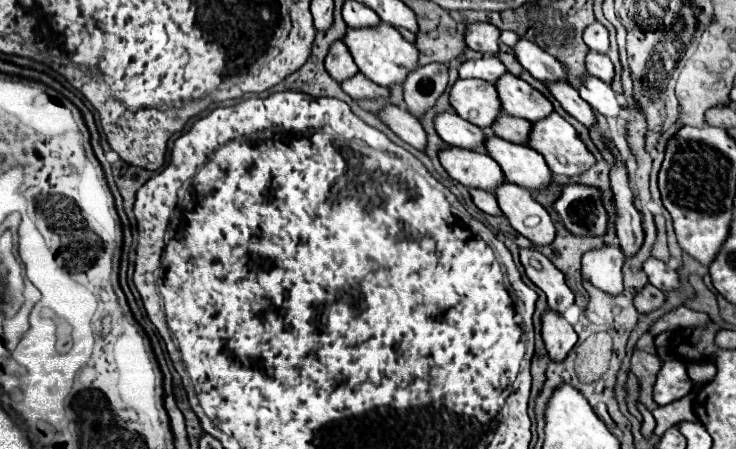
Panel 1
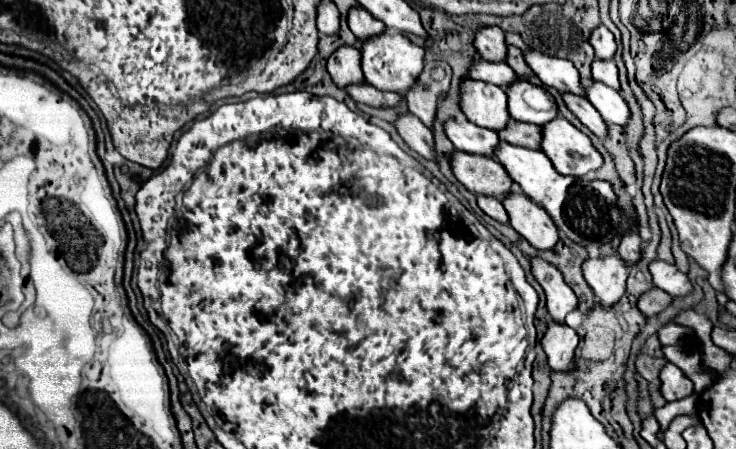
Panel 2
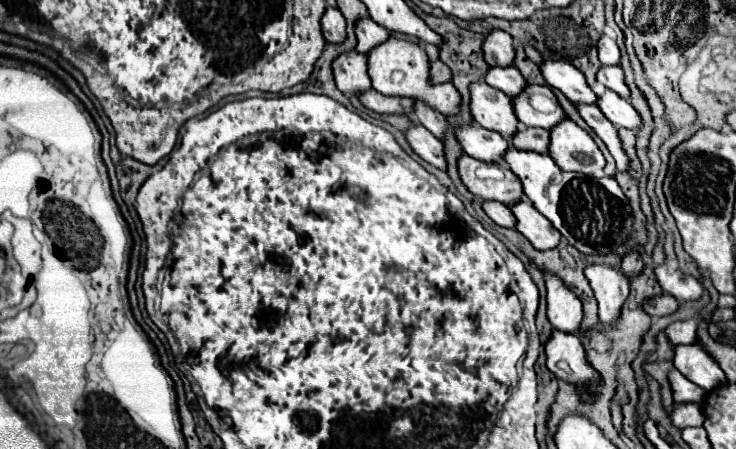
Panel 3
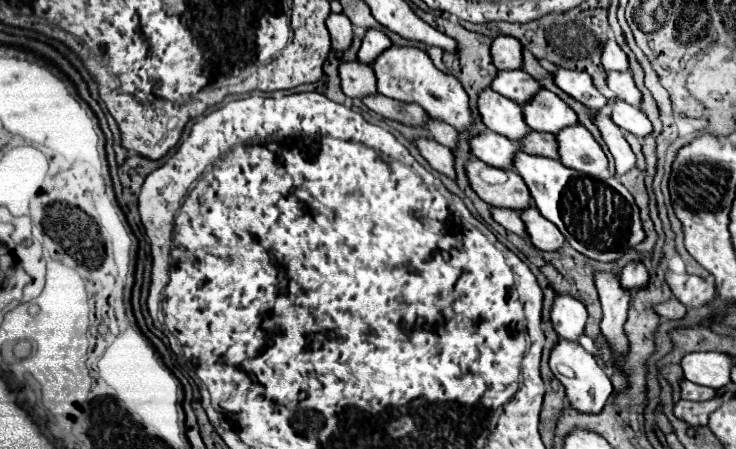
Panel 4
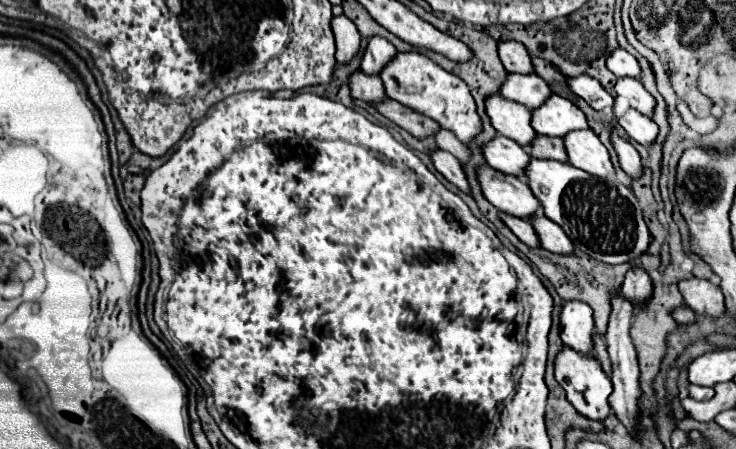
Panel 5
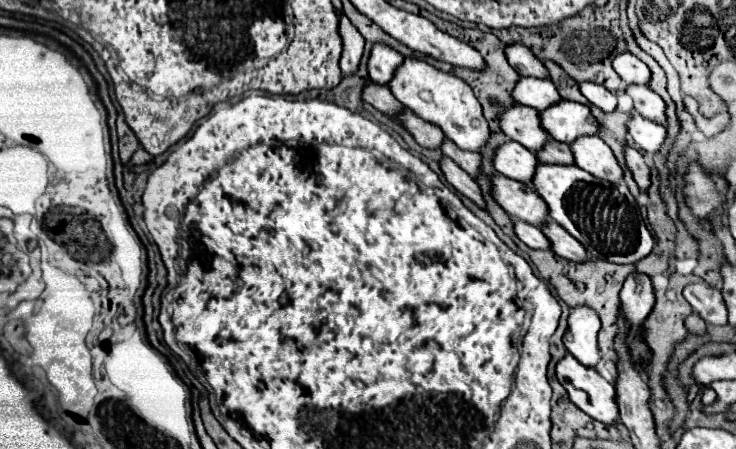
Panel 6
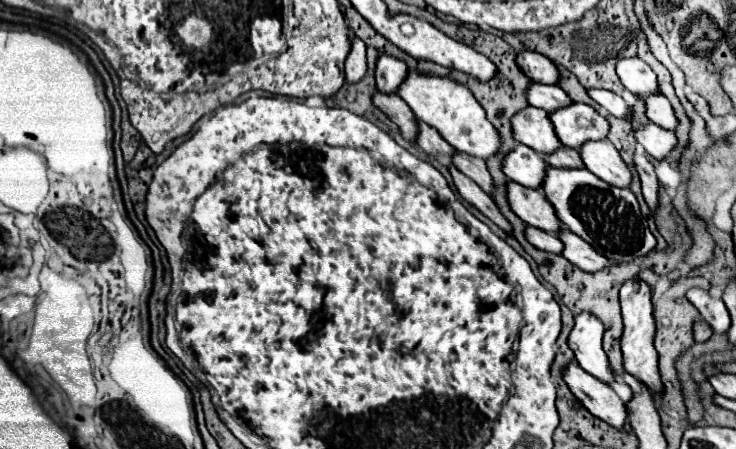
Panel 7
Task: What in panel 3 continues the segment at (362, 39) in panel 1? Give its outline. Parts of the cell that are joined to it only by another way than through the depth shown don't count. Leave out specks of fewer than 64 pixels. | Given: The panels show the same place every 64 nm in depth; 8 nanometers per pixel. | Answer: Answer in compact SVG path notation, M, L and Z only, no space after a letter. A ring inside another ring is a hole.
M390 36L386 42L378 44L368 52L368 76L372 80L372 88L386 94L386 96L408 96L408 98L420 98L434 110L442 112L444 116L454 116L458 114L458 104L460 104L460 94L448 84L430 84L428 80L428 56L422 46L408 42L404 38Z

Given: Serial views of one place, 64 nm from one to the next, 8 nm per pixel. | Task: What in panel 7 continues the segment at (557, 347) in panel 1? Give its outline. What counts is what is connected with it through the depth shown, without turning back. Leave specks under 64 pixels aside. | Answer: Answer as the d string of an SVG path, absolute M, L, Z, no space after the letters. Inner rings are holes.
M570 362L562 370L562 380L568 382L570 392L592 416L604 420L614 428L622 428L622 424L626 422L624 402L610 388L610 384L596 380L592 374L584 372L576 362Z

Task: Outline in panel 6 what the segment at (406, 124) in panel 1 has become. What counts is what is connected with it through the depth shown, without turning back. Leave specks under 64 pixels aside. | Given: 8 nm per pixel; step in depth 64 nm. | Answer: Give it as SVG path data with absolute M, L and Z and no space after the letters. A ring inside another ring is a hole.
M442 156L440 158L440 170L444 174L444 178L464 196L468 196L474 204L478 204L480 208L486 208L484 200L482 200L482 194L480 194L480 188L478 184L472 180L472 176L468 176L460 166L456 166L456 162L448 156Z

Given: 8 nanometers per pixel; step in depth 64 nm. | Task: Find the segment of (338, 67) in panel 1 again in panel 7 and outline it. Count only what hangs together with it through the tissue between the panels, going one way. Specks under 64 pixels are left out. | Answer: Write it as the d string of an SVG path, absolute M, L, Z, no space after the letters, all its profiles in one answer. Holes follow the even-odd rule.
M374 92L372 94L372 104L382 110L402 132L402 136L416 144L416 134L418 134L418 126L416 126L416 118L414 112L408 108L408 104L404 104L404 100L396 94L386 94L386 92Z

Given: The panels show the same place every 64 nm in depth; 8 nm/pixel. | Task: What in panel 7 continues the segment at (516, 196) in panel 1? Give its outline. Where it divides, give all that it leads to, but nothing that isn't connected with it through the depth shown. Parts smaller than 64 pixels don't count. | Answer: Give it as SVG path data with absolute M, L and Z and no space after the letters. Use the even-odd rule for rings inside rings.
M560 226L556 236L560 236L560 240L564 244L564 250L562 250L564 258L570 260L572 264L580 266L582 270L596 272L596 270L602 270L604 266L610 264L602 254L598 254L590 244L584 244L584 240L580 236L576 236L574 232L570 232L568 228Z

